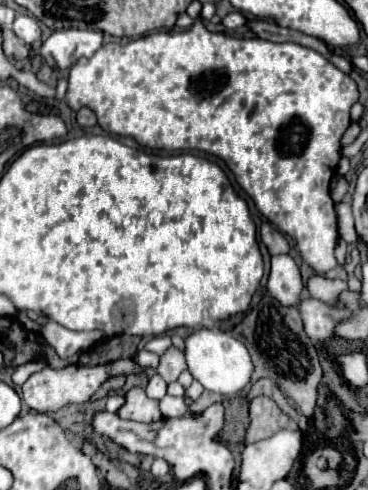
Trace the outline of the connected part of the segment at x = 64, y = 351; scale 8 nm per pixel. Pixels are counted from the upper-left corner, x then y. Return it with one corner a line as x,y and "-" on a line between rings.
45,322
41,326
41,334
43,338
57,350
57,354
61,358
69,358
77,352
89,350
91,346
95,346
101,338
105,338
105,334
101,334
99,330
91,330
91,332
75,332
75,330
67,330
57,322

